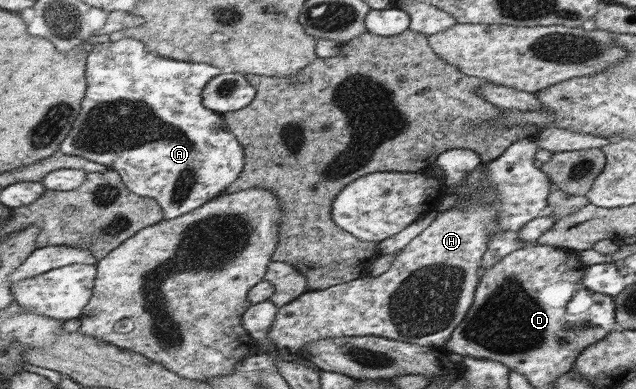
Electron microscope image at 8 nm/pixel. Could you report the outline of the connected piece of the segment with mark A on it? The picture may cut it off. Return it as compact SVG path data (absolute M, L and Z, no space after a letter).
M131 36L97 44L94 49L88 63L90 91L62 152L89 158L120 172L134 192L161 203L165 221L195 212L219 197L244 166L243 147L226 129L222 114L209 109L204 101L207 85L225 70L207 62L179 61L151 53L143 41Z

